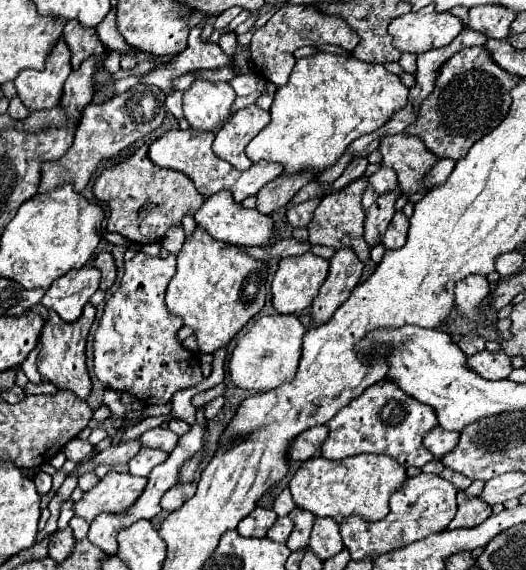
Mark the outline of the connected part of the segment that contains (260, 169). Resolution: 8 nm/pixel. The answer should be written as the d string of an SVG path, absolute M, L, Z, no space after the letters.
M177 129L177 131L167 131L165 135L161 135L151 147L149 147L149 157L155 165L161 167L169 167L175 171L185 173L193 185L197 187L197 191L205 197L211 197L219 191L231 191L233 199L237 203L241 203L245 197L257 195L259 189L263 185L267 185L271 179L279 177L283 173L283 167L277 163L267 163L267 161L259 161L253 163L247 171L237 171L231 169L231 165L227 165L227 161L223 161L221 157L217 157L211 149L213 145L213 133L211 131L197 131L197 129Z

